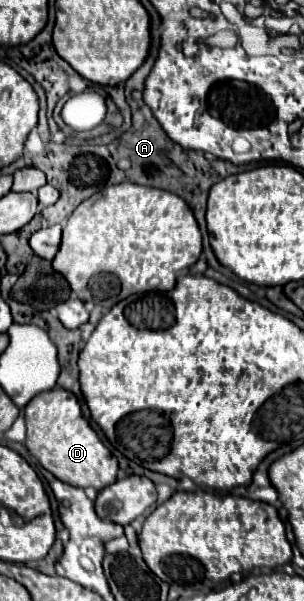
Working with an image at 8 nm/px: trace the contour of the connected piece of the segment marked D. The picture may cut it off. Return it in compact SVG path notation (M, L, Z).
M56 387L48 393L40 393L40 397L34 397L34 401L24 407L24 421L28 451L60 481L68 481L80 489L94 487L98 491L116 481L116 457L112 457L112 453L82 417L80 405L70 391Z

